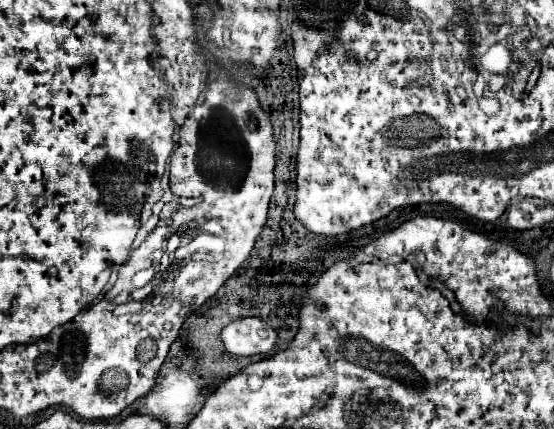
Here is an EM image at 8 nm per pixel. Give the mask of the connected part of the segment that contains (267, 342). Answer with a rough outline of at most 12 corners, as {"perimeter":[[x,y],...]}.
{"perimeter":[[261,318],[221,330],[233,356],[269,354],[277,332]]}

